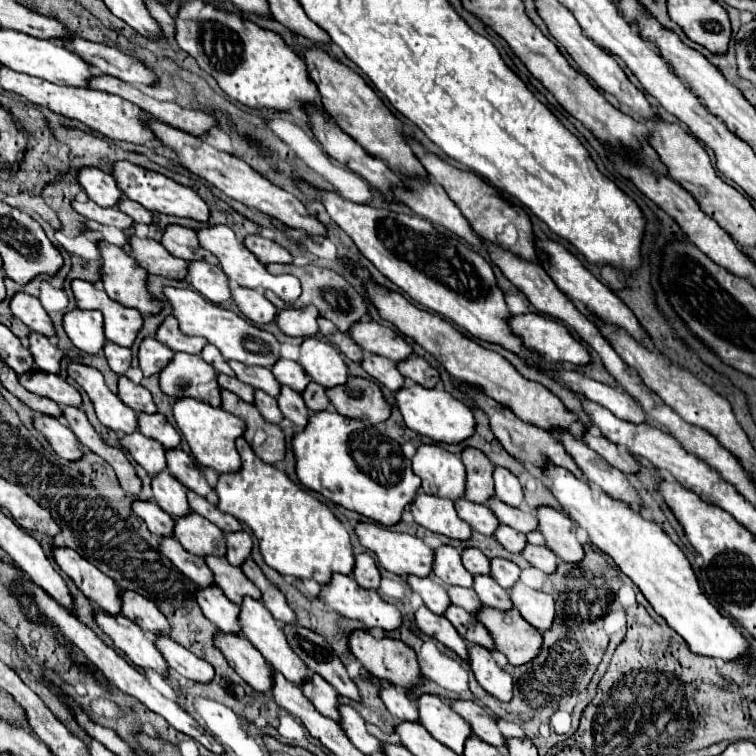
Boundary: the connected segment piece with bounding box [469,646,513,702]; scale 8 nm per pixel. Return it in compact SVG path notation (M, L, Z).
M469 646L469 662L471 662L471 670L473 670L477 682L493 698L497 698L501 702L511 702L513 678L495 664L489 650L483 650L481 646Z

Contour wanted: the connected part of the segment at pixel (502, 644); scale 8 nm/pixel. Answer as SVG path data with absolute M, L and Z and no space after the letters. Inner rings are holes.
M481 608L477 618L487 626L487 630L491 630L497 650L507 656L509 664L521 666L539 656L543 634L527 624L515 608L509 612Z

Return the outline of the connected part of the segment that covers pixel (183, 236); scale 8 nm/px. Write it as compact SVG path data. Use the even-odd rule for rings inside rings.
M167 226L161 244L173 256L179 256L179 258L183 258L187 262L205 260L205 262L211 262L211 264L219 264L217 258L211 252L207 252L205 248L199 246L199 240L197 240L195 232L189 230L189 228L183 228L183 226Z

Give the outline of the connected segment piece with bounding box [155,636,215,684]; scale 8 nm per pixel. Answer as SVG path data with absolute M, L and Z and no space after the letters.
M157 636L155 644L157 644L159 652L165 656L167 664L173 670L177 670L181 676L185 676L193 682L203 682L203 684L209 684L211 678L215 676L215 670L211 664L197 658L195 654L191 654L183 646L175 644L169 636Z

